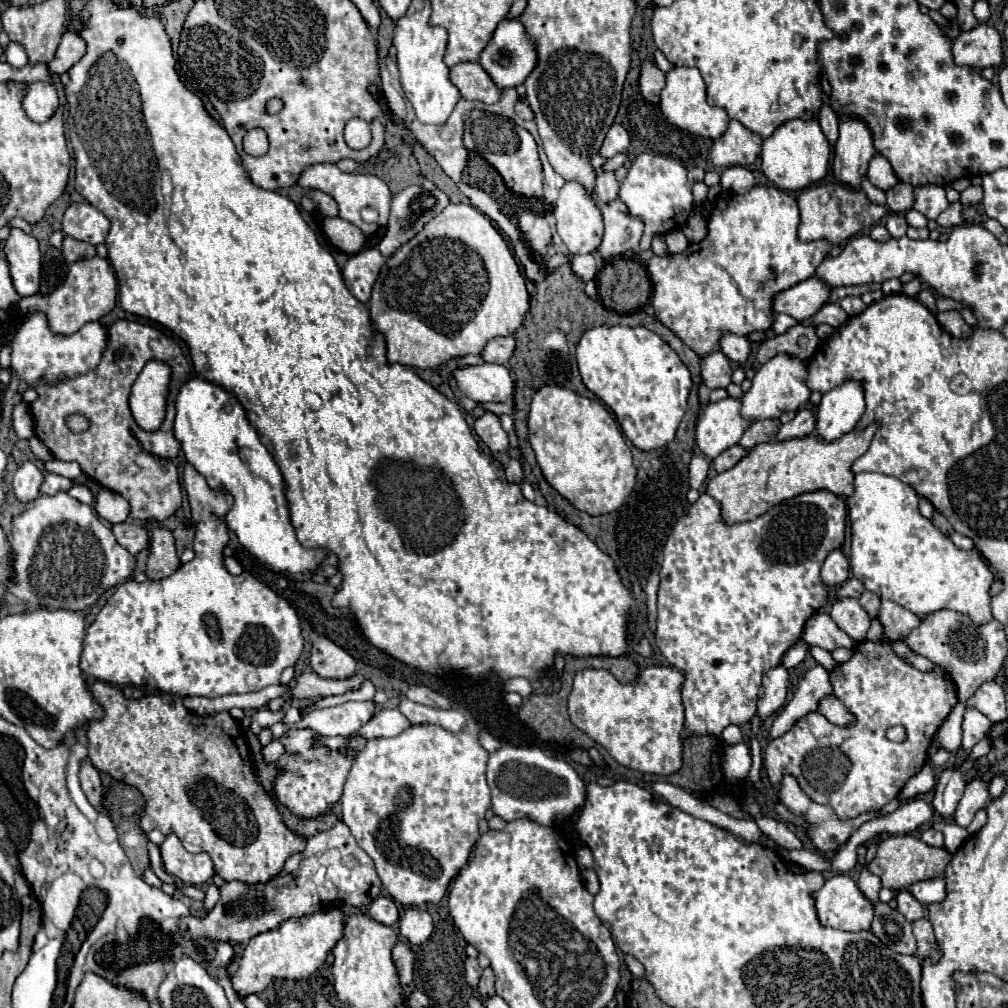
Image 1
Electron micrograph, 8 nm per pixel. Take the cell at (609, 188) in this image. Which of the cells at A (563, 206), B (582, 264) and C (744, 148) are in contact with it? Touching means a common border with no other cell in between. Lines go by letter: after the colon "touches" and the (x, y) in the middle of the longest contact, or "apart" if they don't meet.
A: touches (594, 202)
B: apart
C: apart

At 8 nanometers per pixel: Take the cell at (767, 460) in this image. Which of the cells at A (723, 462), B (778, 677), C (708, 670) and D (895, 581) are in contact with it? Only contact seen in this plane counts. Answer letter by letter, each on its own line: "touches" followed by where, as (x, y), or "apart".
A: touches (733, 465)
B: apart
C: touches (769, 509)
D: touches (854, 486)

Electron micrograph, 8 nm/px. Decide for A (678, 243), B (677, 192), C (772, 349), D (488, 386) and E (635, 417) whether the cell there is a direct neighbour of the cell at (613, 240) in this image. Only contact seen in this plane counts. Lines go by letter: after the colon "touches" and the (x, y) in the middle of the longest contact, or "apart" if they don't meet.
A: apart
B: touches (634, 216)
C: apart
D: apart
E: apart

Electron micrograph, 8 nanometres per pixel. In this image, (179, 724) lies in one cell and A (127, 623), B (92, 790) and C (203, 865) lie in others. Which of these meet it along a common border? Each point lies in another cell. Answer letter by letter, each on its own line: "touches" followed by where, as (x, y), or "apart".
A: touches (108, 682)
B: touches (93, 765)
C: touches (193, 852)

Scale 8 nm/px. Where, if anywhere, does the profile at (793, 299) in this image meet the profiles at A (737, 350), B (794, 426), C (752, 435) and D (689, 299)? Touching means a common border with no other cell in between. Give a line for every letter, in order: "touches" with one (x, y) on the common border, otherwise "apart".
A: apart
B: apart
C: apart
D: touches (787, 289)

